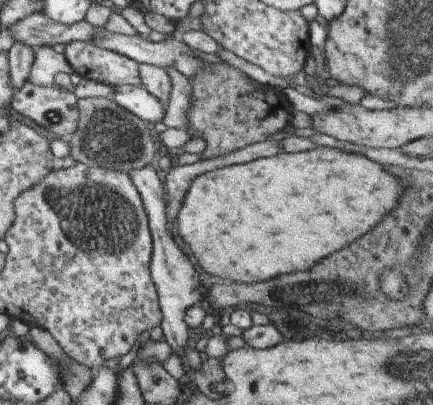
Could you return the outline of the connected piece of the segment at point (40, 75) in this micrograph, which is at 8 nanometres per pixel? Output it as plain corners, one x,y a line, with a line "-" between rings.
38,47
35,51
34,62
30,68
30,80
32,84
44,86
52,84
58,73
73,74
74,68
67,61
65,53
58,53
52,47

